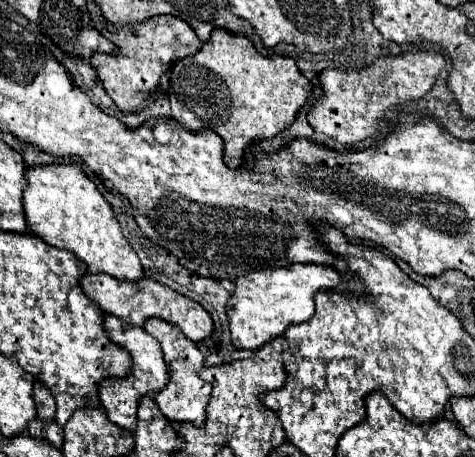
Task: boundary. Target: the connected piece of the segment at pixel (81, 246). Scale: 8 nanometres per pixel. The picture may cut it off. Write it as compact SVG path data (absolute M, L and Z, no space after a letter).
M51 164L27 168L23 206L31 232L47 244L75 254L87 264L89 274L105 272L127 282L141 282L145 278L141 260L123 236L111 204L79 166Z

